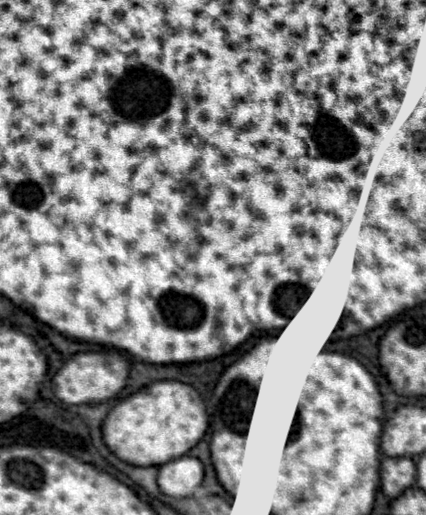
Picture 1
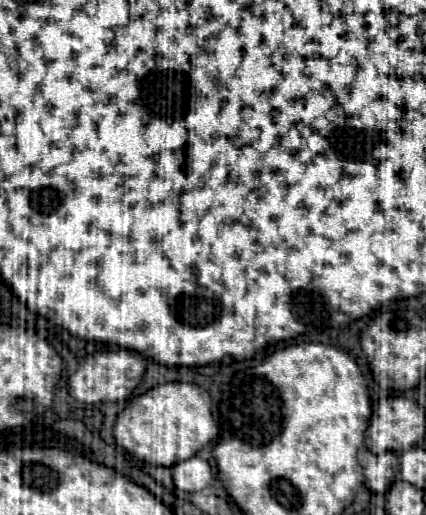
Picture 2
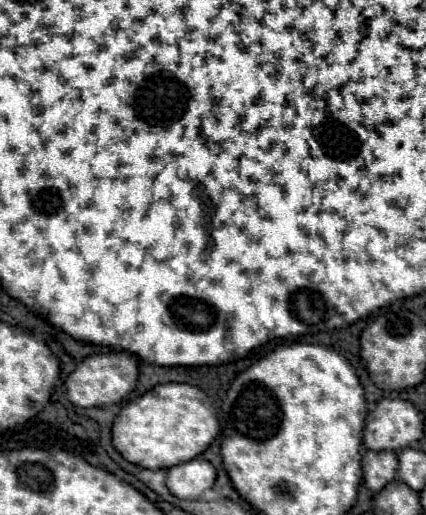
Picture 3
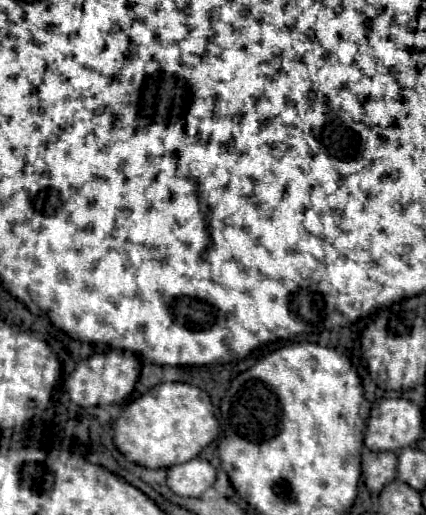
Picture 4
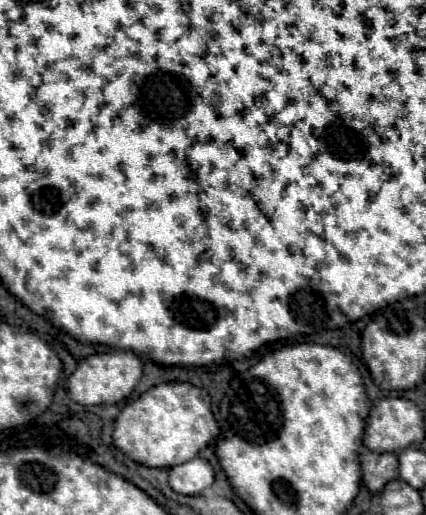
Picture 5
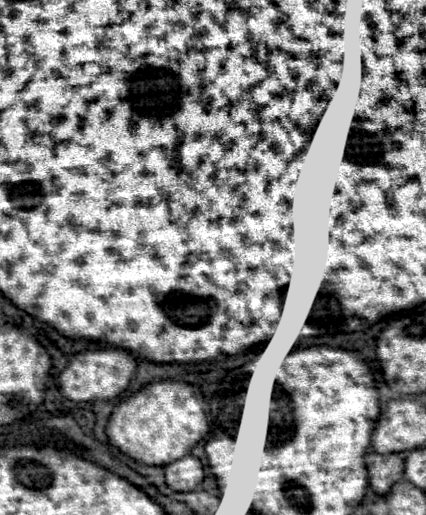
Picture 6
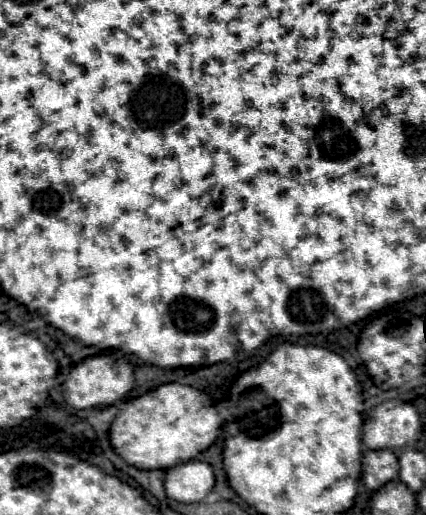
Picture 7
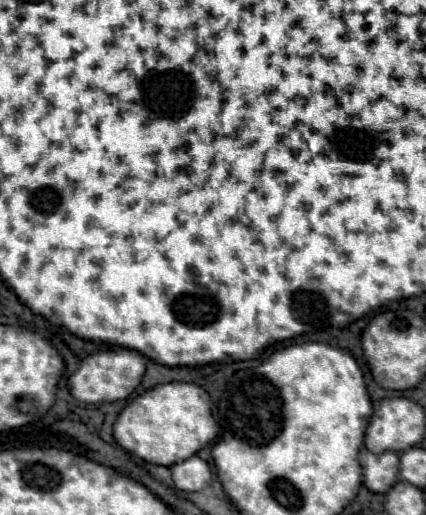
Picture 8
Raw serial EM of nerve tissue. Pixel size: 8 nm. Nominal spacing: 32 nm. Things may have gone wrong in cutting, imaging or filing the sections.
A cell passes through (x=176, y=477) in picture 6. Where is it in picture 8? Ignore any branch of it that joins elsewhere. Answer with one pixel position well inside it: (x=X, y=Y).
(x=193, y=475)

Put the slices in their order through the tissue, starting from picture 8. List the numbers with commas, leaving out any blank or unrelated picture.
8, 2, 6, 5, 4, 3, 1, 7

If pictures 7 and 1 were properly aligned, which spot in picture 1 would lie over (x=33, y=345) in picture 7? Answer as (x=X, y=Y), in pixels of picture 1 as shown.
(x=20, y=340)

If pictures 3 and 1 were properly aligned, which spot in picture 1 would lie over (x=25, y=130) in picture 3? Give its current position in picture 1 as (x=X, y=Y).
(x=4, y=122)

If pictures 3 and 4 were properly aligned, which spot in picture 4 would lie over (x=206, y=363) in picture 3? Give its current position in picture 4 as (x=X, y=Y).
(x=206, y=363)

